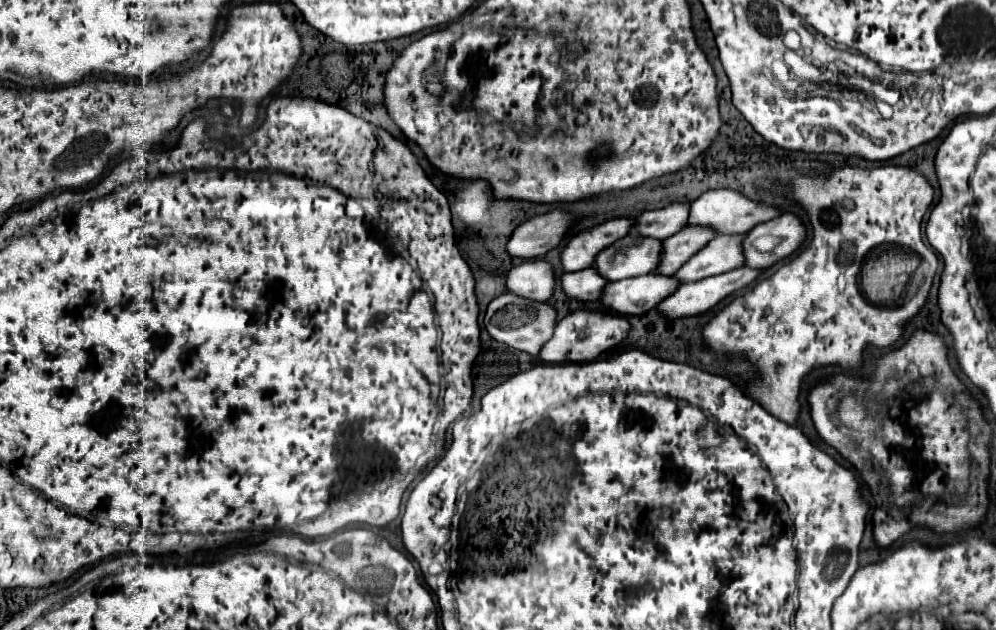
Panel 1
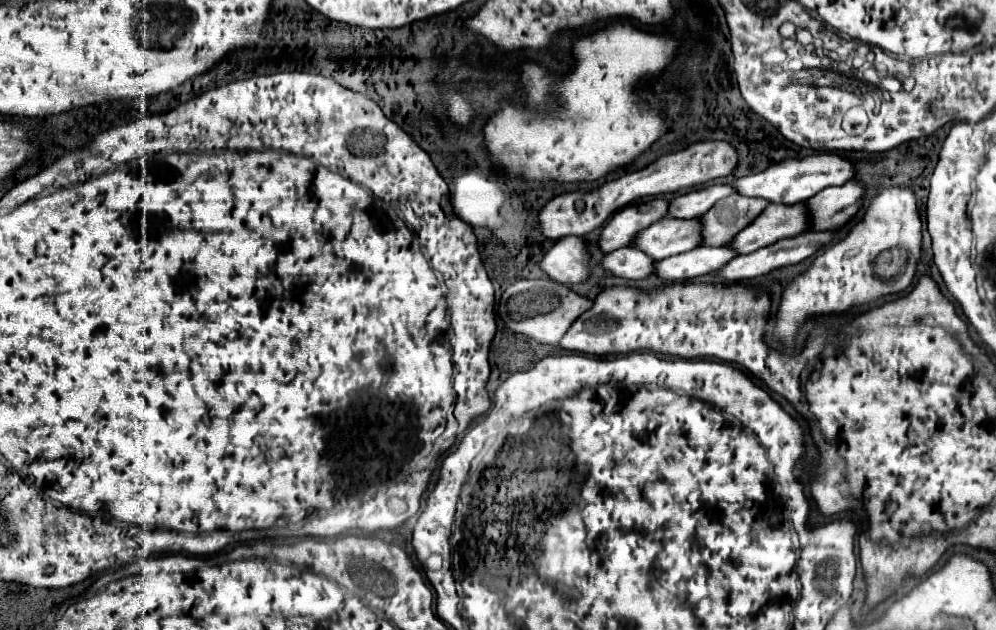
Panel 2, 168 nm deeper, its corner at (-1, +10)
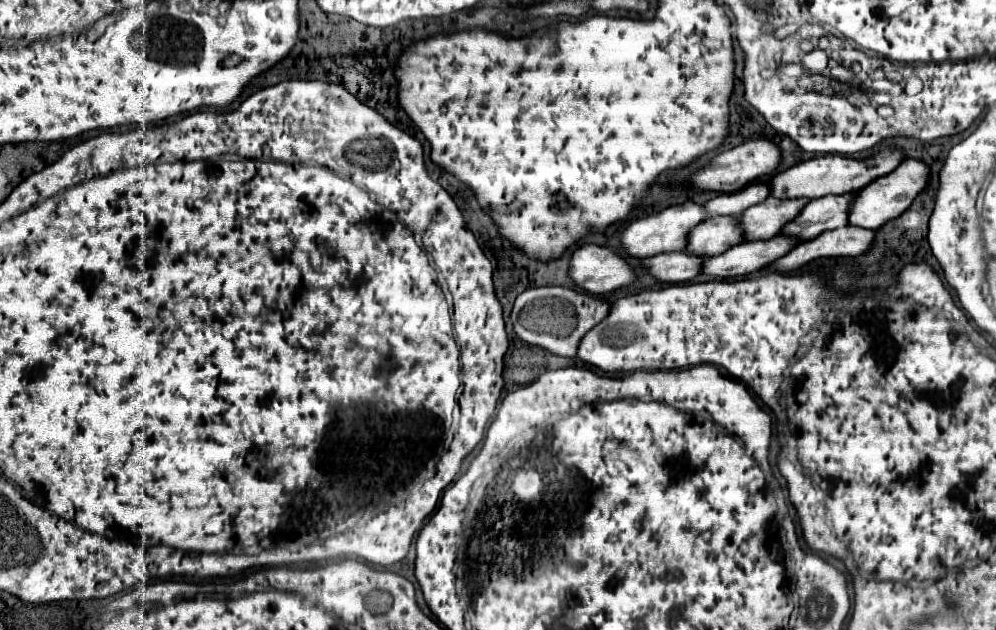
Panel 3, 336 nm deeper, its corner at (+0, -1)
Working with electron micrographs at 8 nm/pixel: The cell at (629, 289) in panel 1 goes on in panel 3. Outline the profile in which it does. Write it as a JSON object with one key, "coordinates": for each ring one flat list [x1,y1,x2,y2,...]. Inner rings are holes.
{"coordinates":[[776,235,766,241,746,241,744,245,736,245,720,255,708,257,704,263,704,273,718,279,746,277,784,257,798,245,796,237]]}

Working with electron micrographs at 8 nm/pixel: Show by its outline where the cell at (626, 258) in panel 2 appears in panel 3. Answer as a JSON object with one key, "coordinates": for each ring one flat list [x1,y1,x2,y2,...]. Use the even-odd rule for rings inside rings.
{"coordinates":[[674,251,674,253,660,253,656,257,644,259,650,273,666,283,686,283,694,277,702,275,704,259,688,253,688,251]]}

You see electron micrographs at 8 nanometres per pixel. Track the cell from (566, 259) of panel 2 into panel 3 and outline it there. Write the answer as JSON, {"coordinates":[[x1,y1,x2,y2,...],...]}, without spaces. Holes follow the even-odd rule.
{"coordinates":[[584,245,574,251,570,277,592,295,604,295,636,281,634,267,606,247]]}

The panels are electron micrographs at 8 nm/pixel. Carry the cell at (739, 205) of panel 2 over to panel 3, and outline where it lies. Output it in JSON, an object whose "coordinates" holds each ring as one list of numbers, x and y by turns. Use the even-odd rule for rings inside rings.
{"coordinates":[[768,197,760,205,754,205,746,209,746,213,740,215,740,225,746,231,748,241,756,239,770,239,778,235,784,225,794,221,794,217,800,215,802,207,806,207,810,199,776,199]]}

